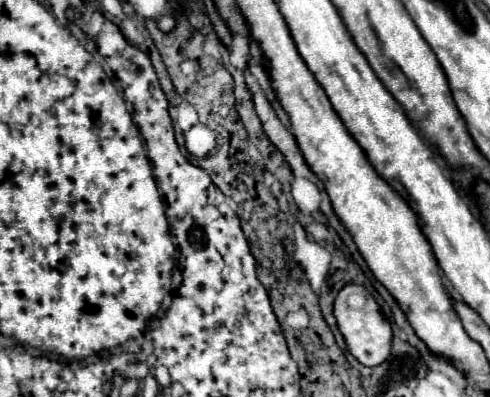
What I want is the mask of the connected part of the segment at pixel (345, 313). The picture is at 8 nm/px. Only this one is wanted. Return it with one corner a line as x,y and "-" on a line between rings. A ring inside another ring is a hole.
346,284
334,302
334,316
338,320
338,328
348,344
348,350
352,356
362,362
364,366
378,366
390,356
392,346
392,326
384,320
380,314
378,302
372,298
372,294
358,284

